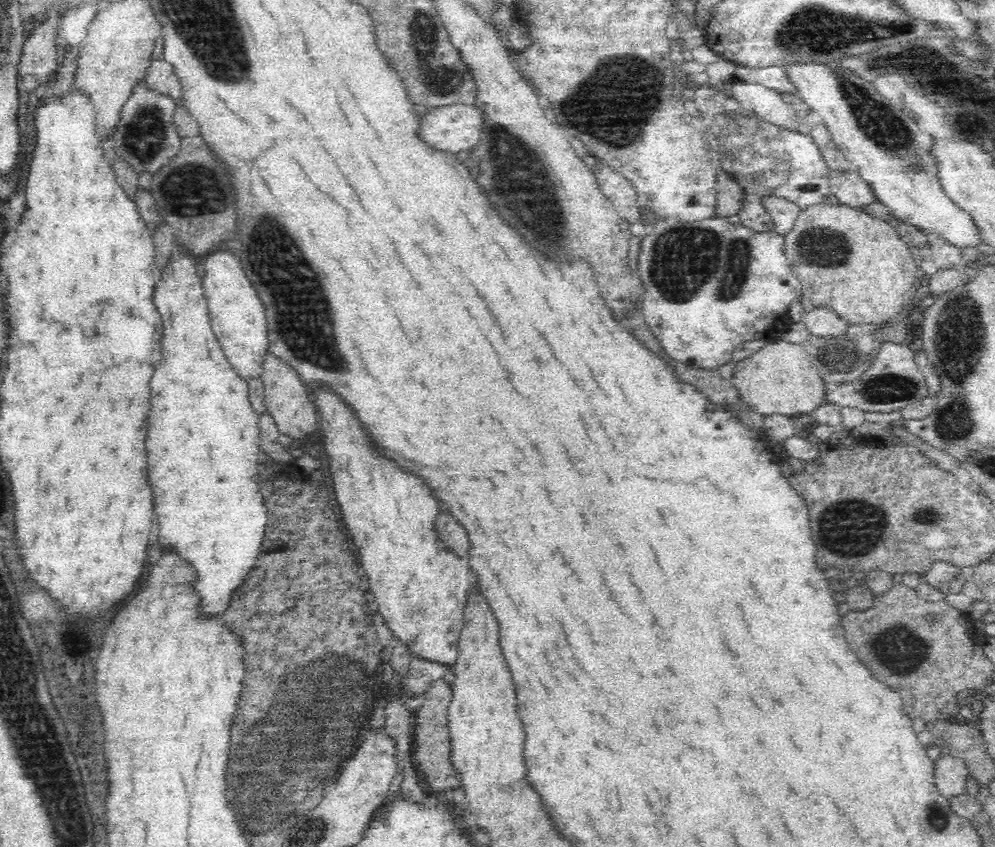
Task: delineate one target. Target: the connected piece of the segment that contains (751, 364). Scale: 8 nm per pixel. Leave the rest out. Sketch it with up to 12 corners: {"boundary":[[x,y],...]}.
{"boundary":[[771,339],[734,368],[744,409],[812,414],[825,379],[801,344]]}

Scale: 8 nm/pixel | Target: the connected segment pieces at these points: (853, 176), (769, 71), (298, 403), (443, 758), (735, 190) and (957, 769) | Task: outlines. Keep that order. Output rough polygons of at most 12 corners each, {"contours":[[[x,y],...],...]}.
{"contours":[[[830,171],[832,194],[848,206],[876,201],[858,172]],[[737,65],[735,80],[796,95],[786,67],[750,69]],[[267,354],[266,412],[280,436],[302,440],[319,426],[296,371]],[[451,687],[413,705],[411,760],[426,784],[460,788],[448,764]],[[717,172],[717,198],[713,216],[738,214],[743,186]],[[946,755],[936,761],[935,783],[951,799],[966,792],[968,768]]]}

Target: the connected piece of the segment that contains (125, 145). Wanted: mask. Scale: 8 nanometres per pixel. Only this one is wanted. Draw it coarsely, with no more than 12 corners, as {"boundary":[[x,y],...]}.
{"boundary":[[141,81],[114,133],[138,176],[168,166],[181,139],[175,101]]}

